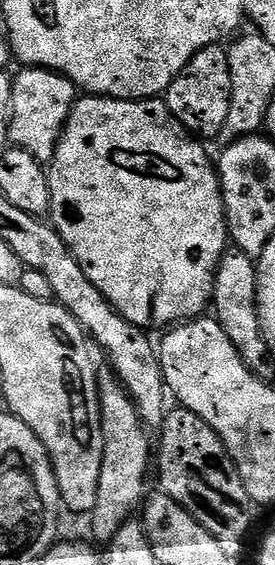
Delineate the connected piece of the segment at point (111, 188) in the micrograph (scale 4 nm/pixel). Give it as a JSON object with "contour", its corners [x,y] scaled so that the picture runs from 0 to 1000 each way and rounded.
{"contour":[[[305,168],[265,186],[247,214],[233,221],[233,237],[204,255],[204,265],[167,299],[189,361],[182,391],[204,412],[269,451],[284,473],[298,473],[313,494],[327,494],[327,501],[342,501],[342,508],[371,515],[378,527],[476,575],[495,575],[527,586],[556,586],[553,582],[596,586],[673,568],[709,568],[716,561],[745,559],[760,552],[793,465],[836,434],[829,396],[815,386],[815,354],[800,336],[800,308],[775,280],[767,285],[753,267],[724,255],[738,257],[669,227],[669,219],[615,196],[593,177],[447,179],[411,172]]]}

